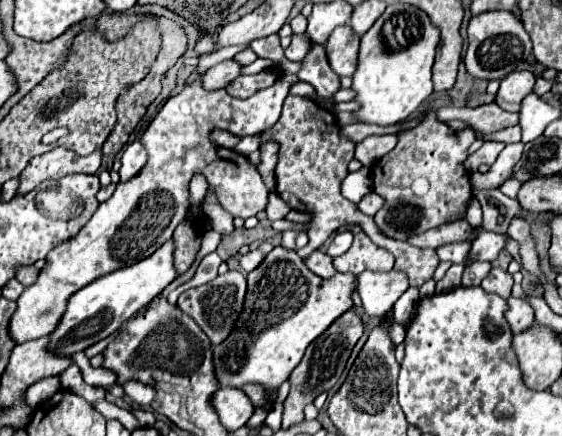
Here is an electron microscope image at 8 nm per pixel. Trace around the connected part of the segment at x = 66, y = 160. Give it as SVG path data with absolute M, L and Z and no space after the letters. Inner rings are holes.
M56 147L40 157L34 157L32 163L28 163L26 171L22 171L20 175L18 193L30 193L36 185L40 185L46 179L62 179L70 173L96 173L100 169L100 161L102 149L96 149L94 153L80 157L70 149Z

